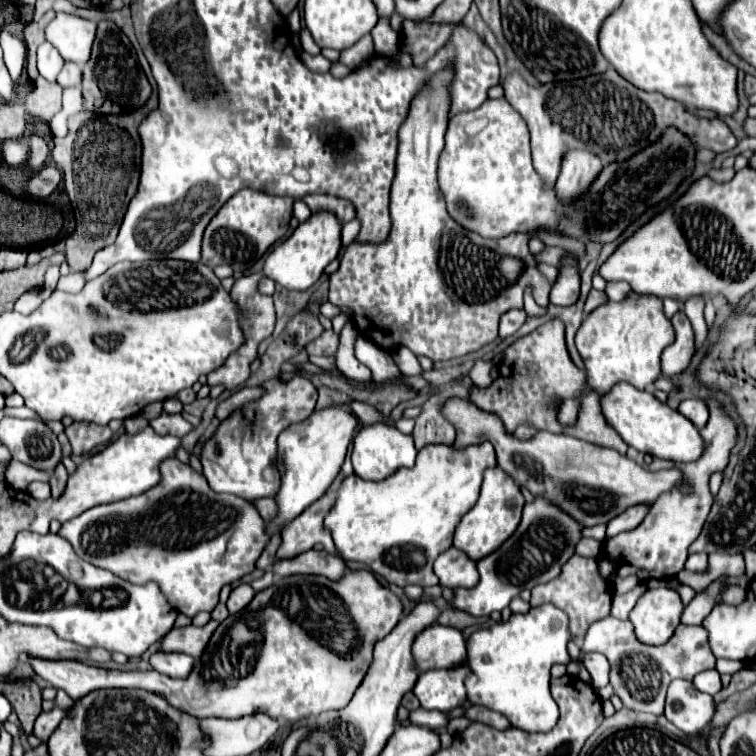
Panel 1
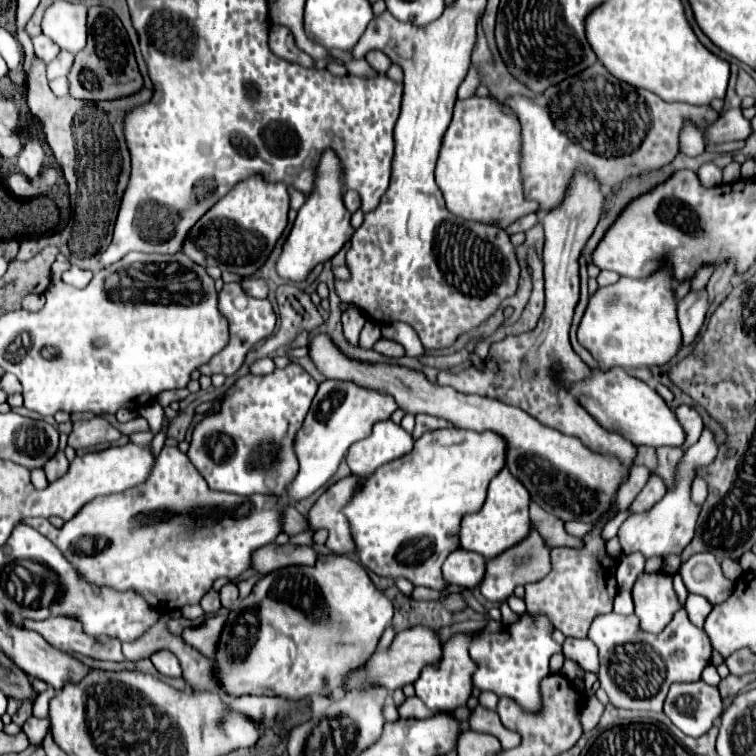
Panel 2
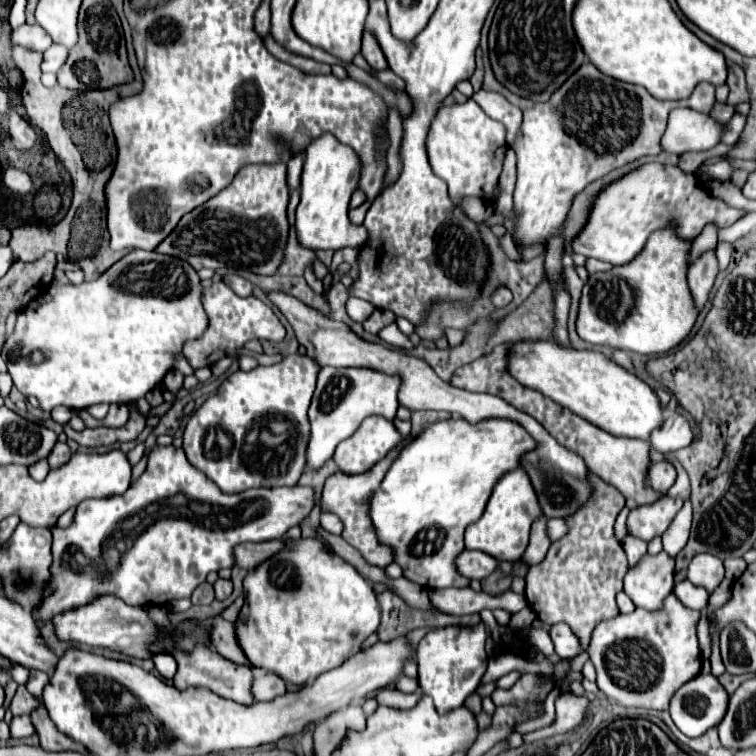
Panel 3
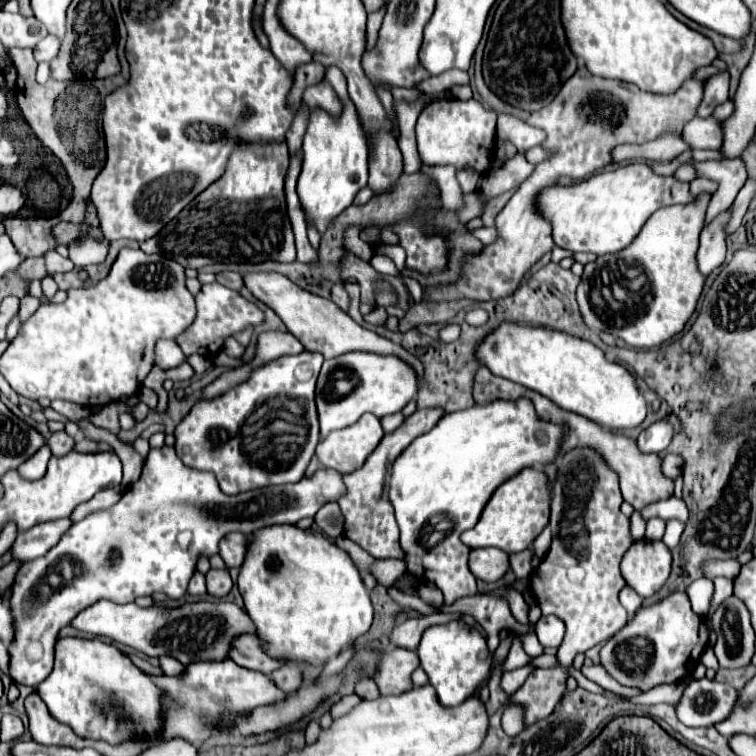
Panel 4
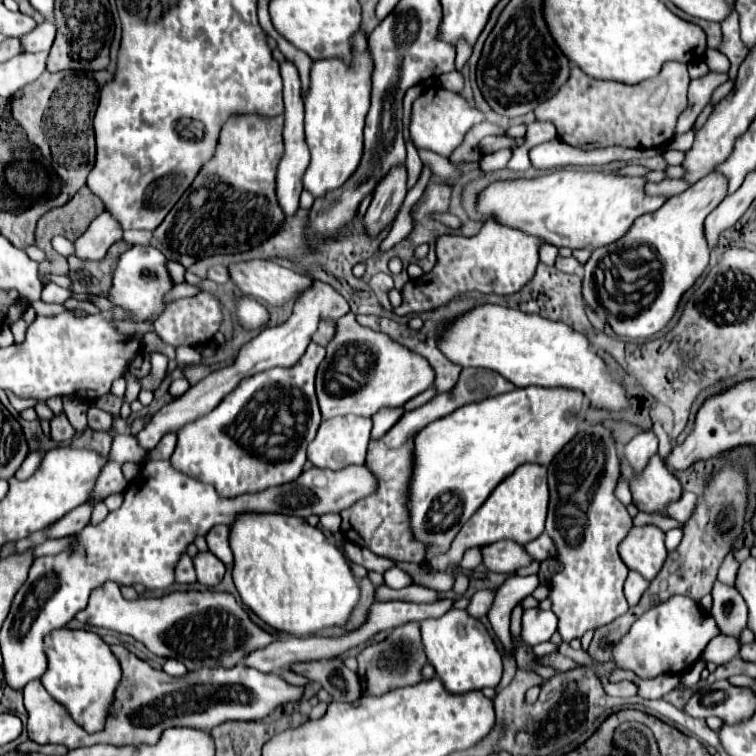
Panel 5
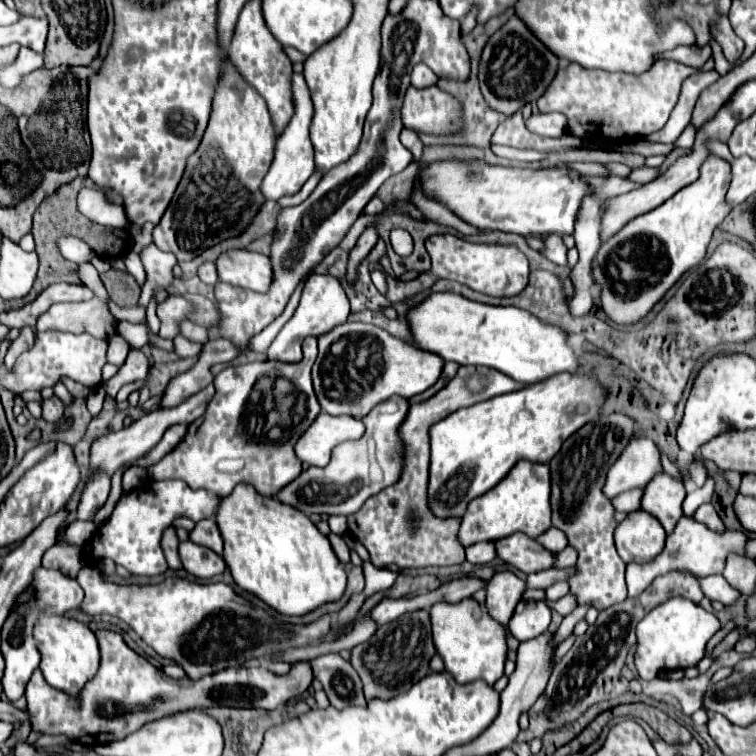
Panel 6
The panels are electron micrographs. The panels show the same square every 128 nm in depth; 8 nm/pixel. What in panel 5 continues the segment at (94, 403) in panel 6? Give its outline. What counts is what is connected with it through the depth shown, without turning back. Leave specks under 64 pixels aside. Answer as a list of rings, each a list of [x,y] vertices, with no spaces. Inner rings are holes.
[[[88,408],[88,426],[92,430],[110,430],[112,416],[98,408]]]

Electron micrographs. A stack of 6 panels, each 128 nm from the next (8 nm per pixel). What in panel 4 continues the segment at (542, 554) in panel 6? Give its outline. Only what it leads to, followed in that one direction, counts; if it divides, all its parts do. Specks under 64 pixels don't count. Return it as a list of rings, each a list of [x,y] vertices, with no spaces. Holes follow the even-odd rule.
[[[478,548],[470,552],[470,570],[484,582],[496,582],[508,572],[508,554],[498,548]]]

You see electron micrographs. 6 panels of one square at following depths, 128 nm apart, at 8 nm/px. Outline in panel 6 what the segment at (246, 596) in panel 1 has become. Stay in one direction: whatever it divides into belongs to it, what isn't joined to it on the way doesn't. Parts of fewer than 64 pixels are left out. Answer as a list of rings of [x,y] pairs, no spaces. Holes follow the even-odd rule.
[[[190,540],[180,542],[178,556],[180,556],[184,570],[196,578],[212,578],[212,576],[222,574],[226,568],[224,558],[220,554],[212,552],[210,548],[192,544]]]

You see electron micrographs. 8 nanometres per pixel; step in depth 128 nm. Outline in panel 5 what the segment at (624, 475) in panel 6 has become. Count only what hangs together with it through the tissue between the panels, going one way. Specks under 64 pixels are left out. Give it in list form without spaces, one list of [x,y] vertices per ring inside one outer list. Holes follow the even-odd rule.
[[[652,430],[642,432],[638,436],[634,436],[622,450],[624,460],[630,464],[634,476],[640,474],[640,470],[646,468],[648,460],[652,458],[652,454],[658,452],[658,438]],[[620,472],[618,484],[616,484],[616,498],[618,498],[622,504],[626,504],[626,506],[632,502],[632,492],[630,492],[630,488],[628,488],[628,480],[630,480],[630,478]]]

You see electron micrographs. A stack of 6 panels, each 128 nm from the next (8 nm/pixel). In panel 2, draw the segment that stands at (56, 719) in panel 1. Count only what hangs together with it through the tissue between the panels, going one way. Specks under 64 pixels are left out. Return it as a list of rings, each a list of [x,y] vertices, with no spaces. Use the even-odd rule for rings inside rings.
[[[30,716],[30,718],[22,724],[22,732],[28,736],[28,742],[30,742],[30,744],[38,746],[38,744],[42,744],[48,726],[50,726],[50,720],[40,720],[40,718],[36,718],[36,716]]]

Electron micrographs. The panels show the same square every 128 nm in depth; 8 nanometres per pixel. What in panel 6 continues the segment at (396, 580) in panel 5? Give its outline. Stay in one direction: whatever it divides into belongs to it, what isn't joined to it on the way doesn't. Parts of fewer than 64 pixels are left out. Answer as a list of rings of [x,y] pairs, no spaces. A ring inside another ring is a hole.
[[[362,562],[362,568],[364,568],[364,576],[366,576],[366,590],[364,594],[366,596],[372,596],[380,590],[386,590],[394,584],[394,578],[396,574],[390,572],[390,570],[380,570],[380,568],[374,568],[370,562]]]

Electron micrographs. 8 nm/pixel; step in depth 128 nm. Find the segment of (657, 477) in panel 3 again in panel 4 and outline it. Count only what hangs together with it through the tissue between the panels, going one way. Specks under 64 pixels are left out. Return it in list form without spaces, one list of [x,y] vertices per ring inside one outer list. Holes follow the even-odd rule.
[[[666,454],[662,460],[662,472],[668,478],[678,478],[682,474],[682,460],[676,454]]]

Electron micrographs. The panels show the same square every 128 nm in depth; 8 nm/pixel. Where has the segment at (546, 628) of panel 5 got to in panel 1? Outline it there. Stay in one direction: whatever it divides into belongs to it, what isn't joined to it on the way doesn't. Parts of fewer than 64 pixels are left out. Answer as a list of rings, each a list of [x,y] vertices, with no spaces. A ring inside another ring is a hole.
[[[592,652],[592,654],[582,654],[580,658],[582,658],[582,664],[586,666],[586,670],[592,676],[594,688],[596,690],[604,688],[608,684],[608,672],[610,672],[610,664],[608,664],[606,656],[604,654],[598,654],[598,652],[596,654]]]

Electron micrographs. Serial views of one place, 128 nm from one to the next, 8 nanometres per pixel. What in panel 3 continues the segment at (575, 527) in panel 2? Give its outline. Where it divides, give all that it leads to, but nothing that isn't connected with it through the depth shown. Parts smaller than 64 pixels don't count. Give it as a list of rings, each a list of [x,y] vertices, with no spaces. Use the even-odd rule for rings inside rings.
[[[548,518],[546,522],[546,534],[550,540],[558,540],[566,534],[566,524],[560,518]]]

